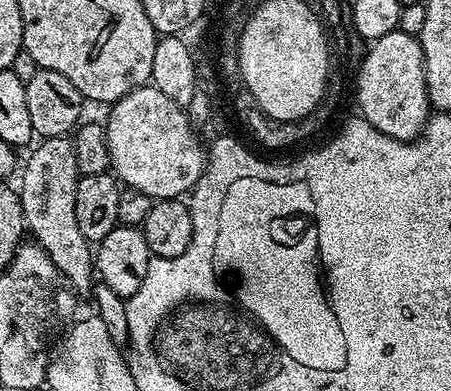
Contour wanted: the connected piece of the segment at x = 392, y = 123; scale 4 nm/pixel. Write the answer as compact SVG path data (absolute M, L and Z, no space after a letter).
M398 29L385 33L385 37L374 40L370 44L367 56L359 63L359 72L355 75L355 99L359 102L358 114L373 129L385 133L394 139L414 141L423 133L433 108L427 96L425 75L423 69L423 50L416 36Z

